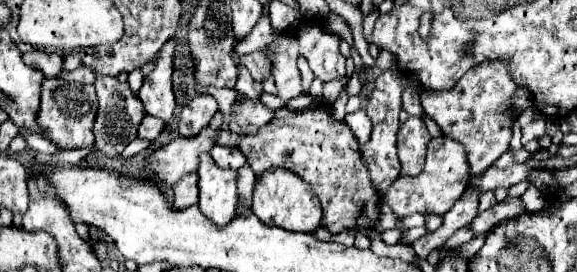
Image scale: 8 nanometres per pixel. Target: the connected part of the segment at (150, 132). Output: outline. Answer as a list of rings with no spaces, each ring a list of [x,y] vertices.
[[[145,116],[143,122],[139,124],[139,138],[145,138],[145,140],[155,140],[165,128],[165,122],[161,122],[159,118],[155,116]]]

